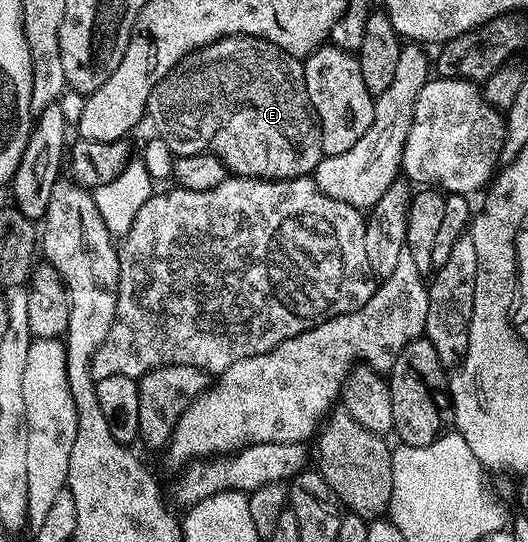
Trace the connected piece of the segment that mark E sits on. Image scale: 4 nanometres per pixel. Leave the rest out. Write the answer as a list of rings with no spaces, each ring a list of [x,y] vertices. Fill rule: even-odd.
[[[226,36],[222,40],[206,44],[203,48],[197,48],[190,55],[185,56],[152,90],[148,112],[151,117],[154,115],[154,128],[158,131],[155,133],[170,147],[174,156],[191,156],[211,152],[213,156],[221,158],[227,173],[236,176],[251,176],[257,180],[291,180],[297,176],[310,176],[323,157],[322,131],[318,125],[318,118],[314,114],[314,107],[310,105],[308,86],[304,86],[302,66],[303,61],[299,57],[280,50],[280,46],[276,46],[272,42],[257,40],[254,36]]]

